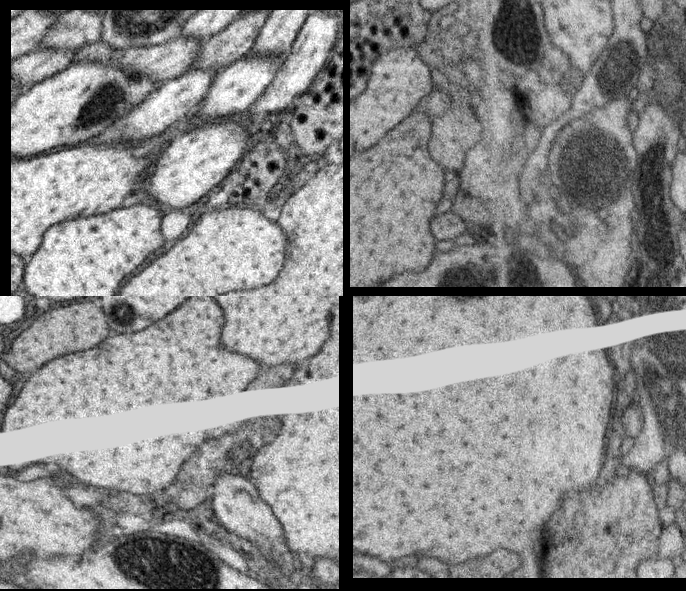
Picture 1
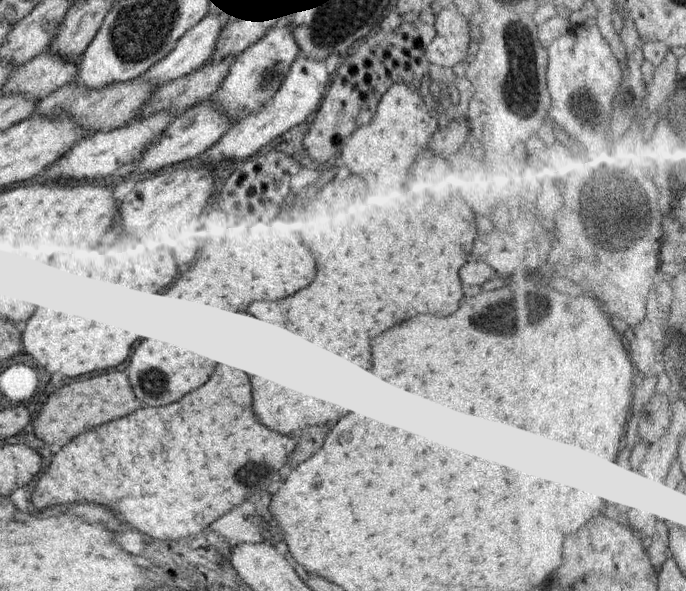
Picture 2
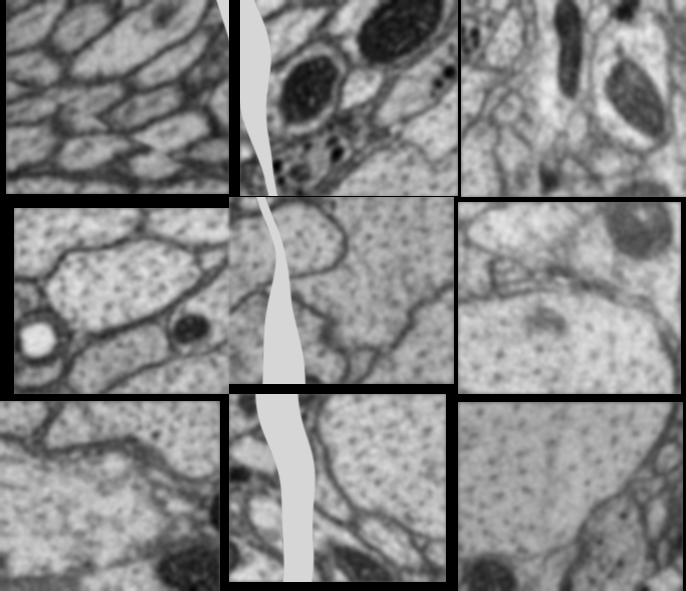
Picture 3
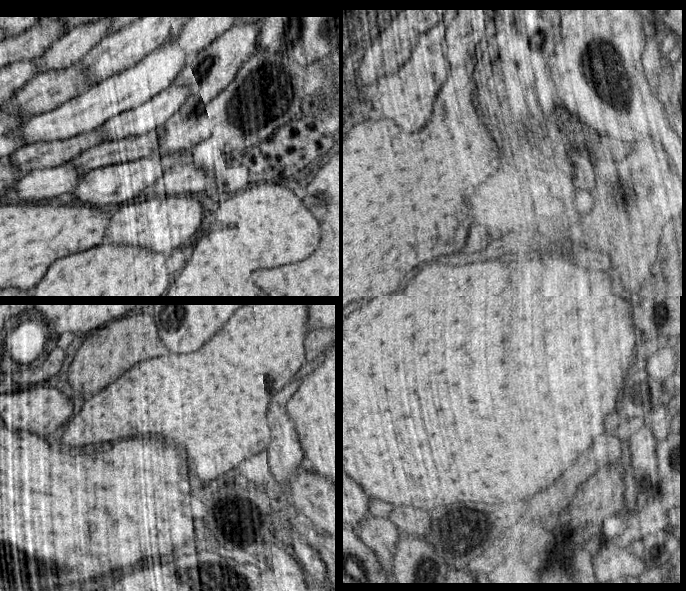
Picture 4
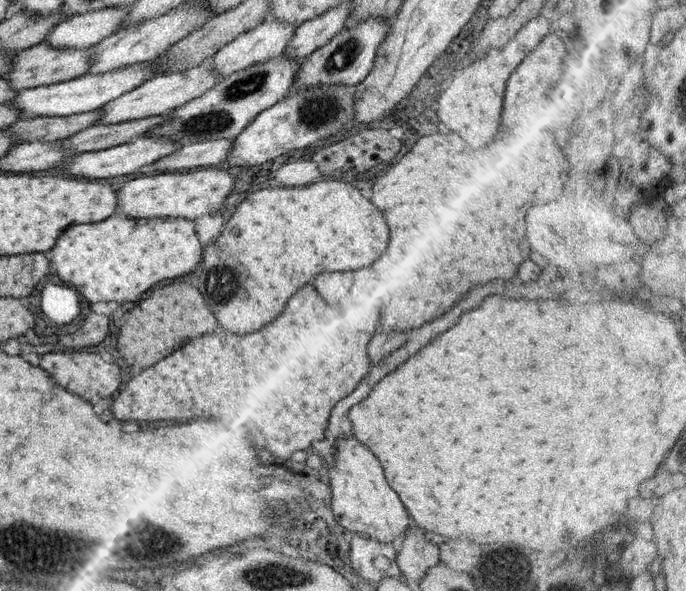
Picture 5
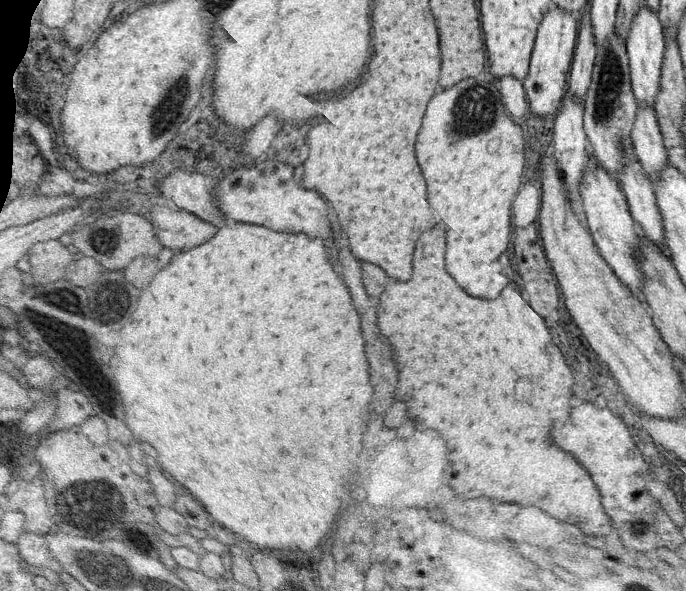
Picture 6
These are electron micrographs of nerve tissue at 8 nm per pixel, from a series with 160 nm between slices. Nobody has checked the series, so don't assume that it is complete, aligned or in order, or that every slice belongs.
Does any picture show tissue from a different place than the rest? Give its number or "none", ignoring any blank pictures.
none

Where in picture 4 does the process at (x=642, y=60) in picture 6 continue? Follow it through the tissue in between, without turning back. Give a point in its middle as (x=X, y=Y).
(x=137, y=121)

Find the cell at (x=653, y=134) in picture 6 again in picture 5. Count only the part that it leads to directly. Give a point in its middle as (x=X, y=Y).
(x=269, y=39)

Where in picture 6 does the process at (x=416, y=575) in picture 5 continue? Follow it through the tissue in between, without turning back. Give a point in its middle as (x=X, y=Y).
(x=177, y=230)

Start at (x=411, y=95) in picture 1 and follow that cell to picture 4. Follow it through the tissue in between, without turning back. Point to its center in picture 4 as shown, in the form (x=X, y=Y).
(x=404, y=99)

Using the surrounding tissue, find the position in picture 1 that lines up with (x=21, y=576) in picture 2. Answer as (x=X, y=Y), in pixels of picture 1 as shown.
(x=10, y=531)

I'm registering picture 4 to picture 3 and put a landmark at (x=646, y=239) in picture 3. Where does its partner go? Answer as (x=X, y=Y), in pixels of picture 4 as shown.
(x=627, y=210)

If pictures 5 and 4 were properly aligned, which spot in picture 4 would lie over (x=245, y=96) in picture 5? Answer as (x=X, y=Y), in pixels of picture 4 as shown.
(x=180, y=134)

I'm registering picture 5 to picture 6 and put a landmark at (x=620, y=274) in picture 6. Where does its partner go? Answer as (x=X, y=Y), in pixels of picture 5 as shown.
(x=344, y=77)

